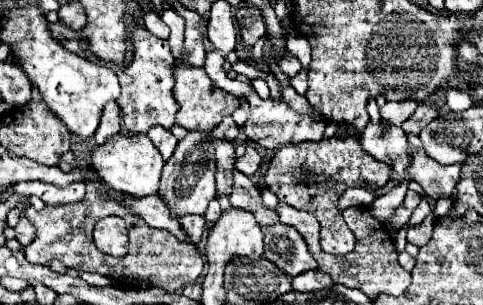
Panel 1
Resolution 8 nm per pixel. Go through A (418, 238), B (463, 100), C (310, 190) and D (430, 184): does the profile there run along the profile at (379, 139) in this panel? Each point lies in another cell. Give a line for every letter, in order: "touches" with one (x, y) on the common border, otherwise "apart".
A: apart
B: apart
C: touches (371, 155)
D: touches (410, 163)

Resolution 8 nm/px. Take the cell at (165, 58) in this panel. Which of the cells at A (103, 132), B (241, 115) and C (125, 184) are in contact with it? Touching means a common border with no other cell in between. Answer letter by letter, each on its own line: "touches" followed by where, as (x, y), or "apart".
A: touches (121, 114)
B: apart
C: touches (135, 133)

